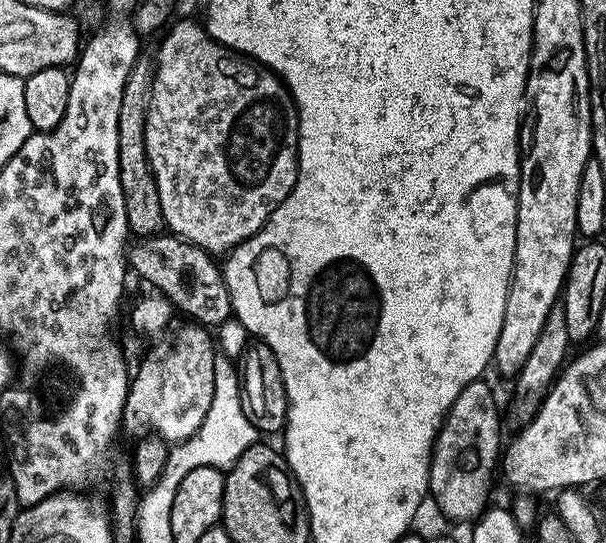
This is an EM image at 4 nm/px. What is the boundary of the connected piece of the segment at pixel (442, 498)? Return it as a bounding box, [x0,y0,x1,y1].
[429,379,501,523]

